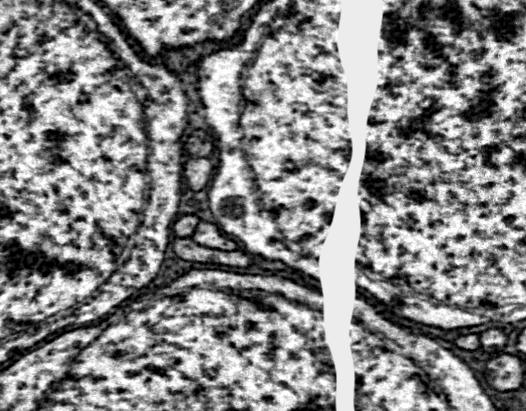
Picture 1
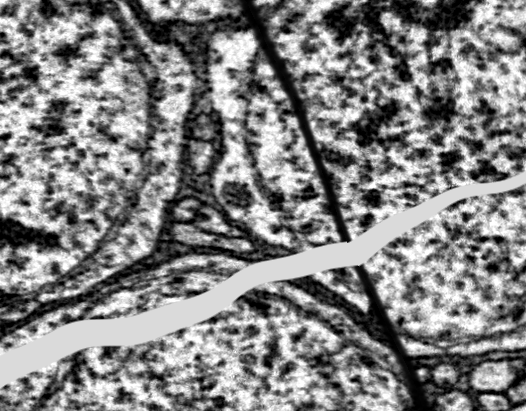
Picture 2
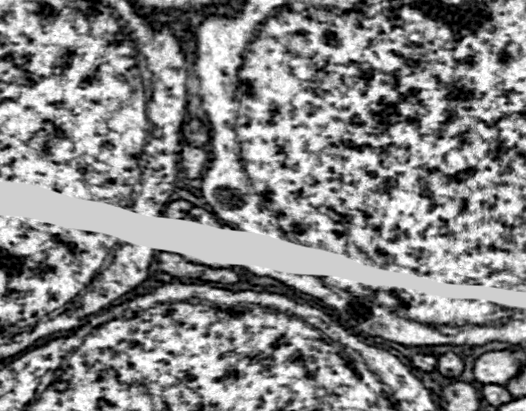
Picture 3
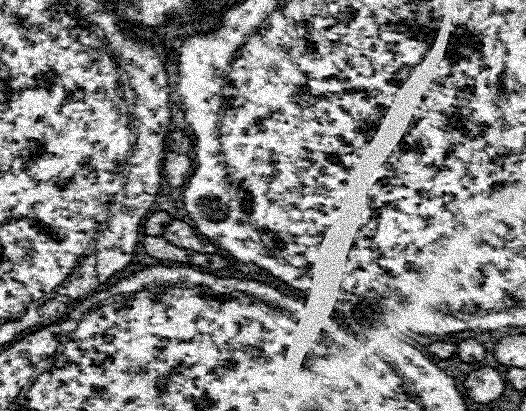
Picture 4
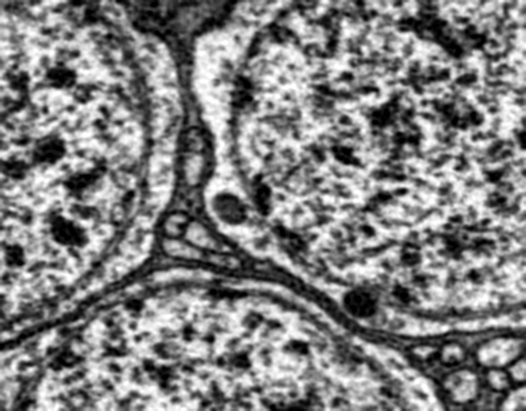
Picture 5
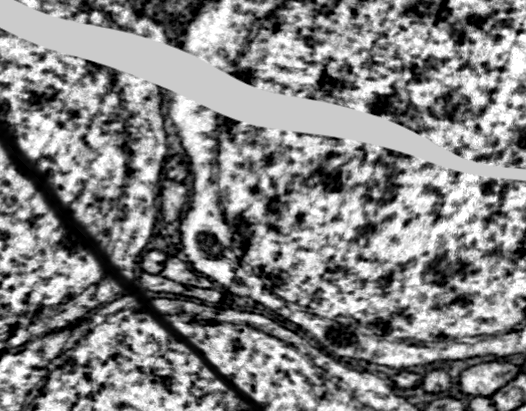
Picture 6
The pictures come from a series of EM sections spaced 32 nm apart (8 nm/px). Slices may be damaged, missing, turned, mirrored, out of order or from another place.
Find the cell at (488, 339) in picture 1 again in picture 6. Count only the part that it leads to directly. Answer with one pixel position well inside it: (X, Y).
(438, 381)

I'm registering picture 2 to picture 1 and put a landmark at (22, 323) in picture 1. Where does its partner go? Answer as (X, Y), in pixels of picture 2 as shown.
(6, 295)

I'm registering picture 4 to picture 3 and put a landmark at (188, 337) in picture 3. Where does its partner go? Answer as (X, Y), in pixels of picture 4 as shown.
(180, 323)

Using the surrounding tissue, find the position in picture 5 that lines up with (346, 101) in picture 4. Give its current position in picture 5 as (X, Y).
(360, 99)

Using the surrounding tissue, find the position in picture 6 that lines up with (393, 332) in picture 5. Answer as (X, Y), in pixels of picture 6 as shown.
(376, 361)

